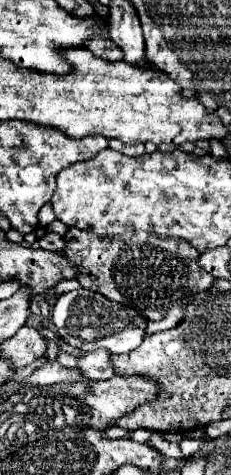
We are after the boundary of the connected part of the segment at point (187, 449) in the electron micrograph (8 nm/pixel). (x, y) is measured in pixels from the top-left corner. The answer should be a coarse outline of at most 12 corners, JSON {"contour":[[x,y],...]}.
{"contour":[[186,439],[180,443],[182,458],[188,458],[202,445],[210,441],[202,439]]}

